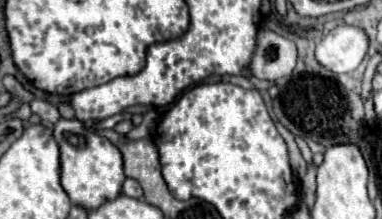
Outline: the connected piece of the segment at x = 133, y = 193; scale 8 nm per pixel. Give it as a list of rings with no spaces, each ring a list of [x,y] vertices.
[[[129,177],[123,181],[123,189],[121,191],[125,195],[129,195],[129,197],[135,197],[135,199],[141,199],[143,197],[143,191],[141,191],[139,183],[135,179],[129,179]]]

